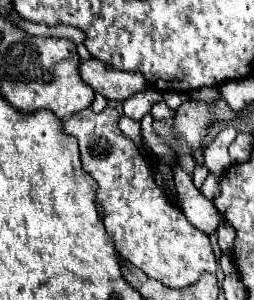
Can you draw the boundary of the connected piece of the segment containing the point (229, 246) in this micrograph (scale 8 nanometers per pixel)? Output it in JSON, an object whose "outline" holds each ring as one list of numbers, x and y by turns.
{"outline":[[225,220,219,222,219,228,217,228,217,236,219,236,219,248,227,254,231,254,233,250,233,240,235,240,235,230,231,224,227,224]]}

